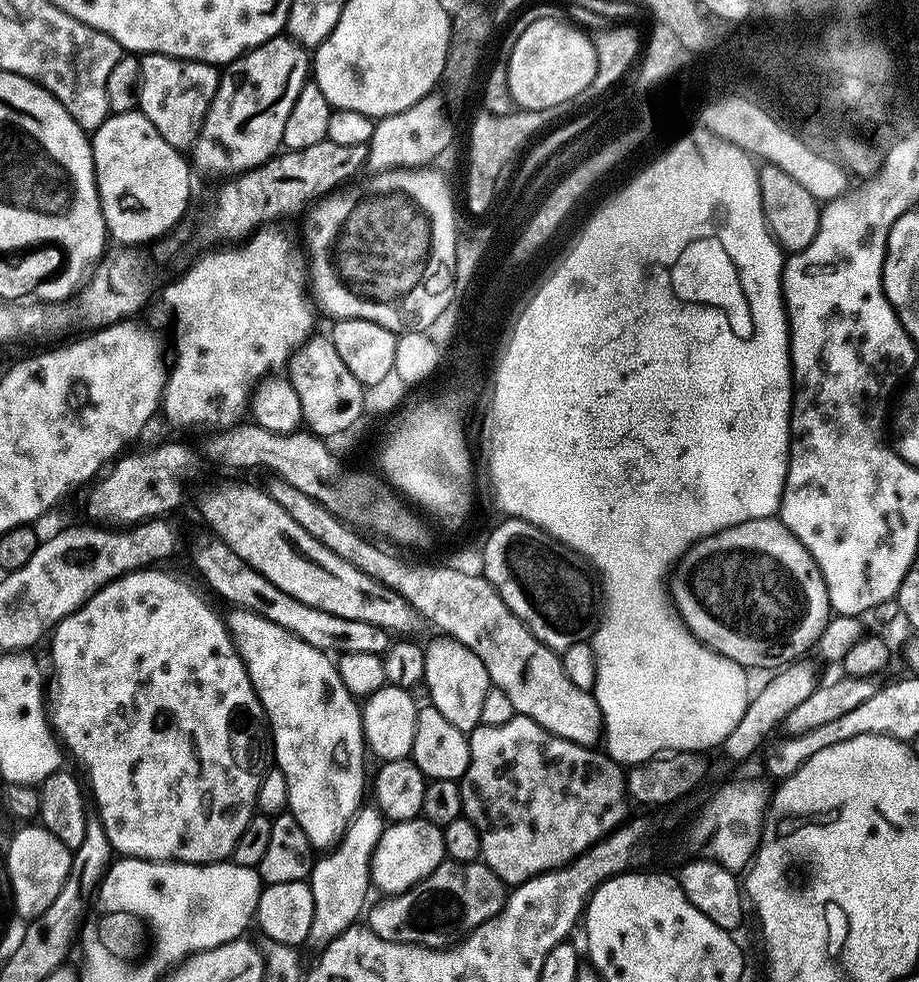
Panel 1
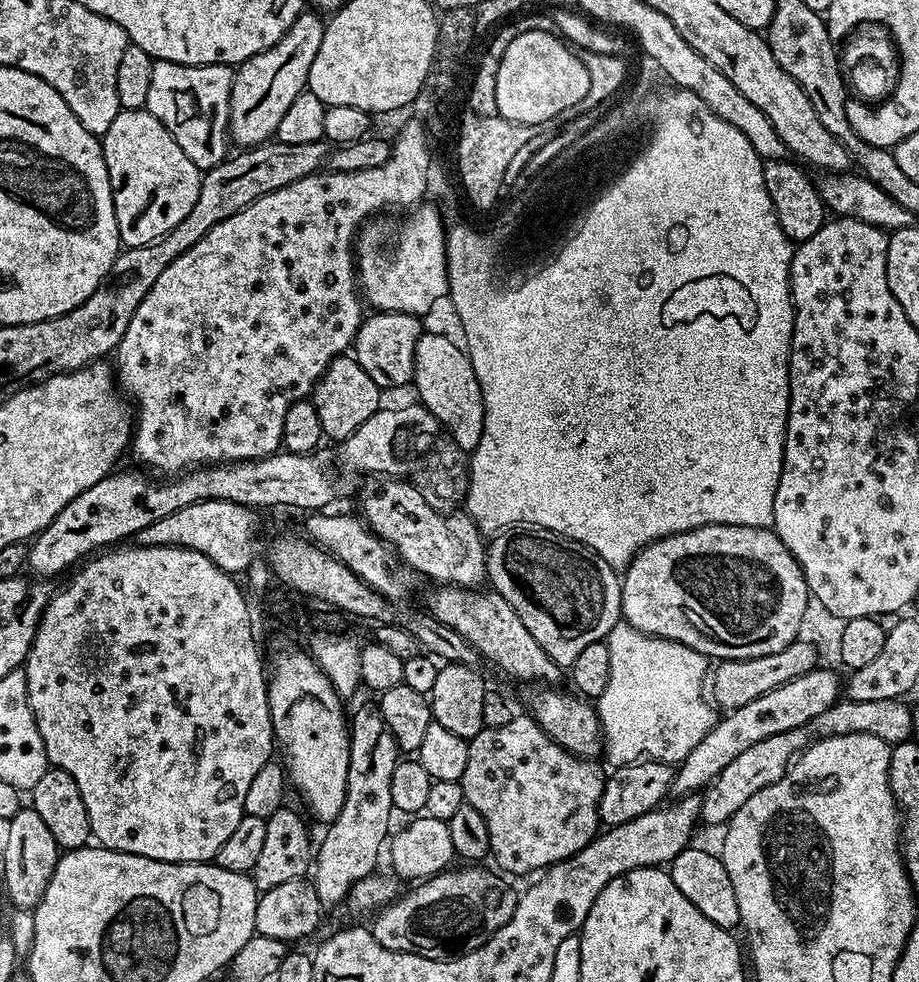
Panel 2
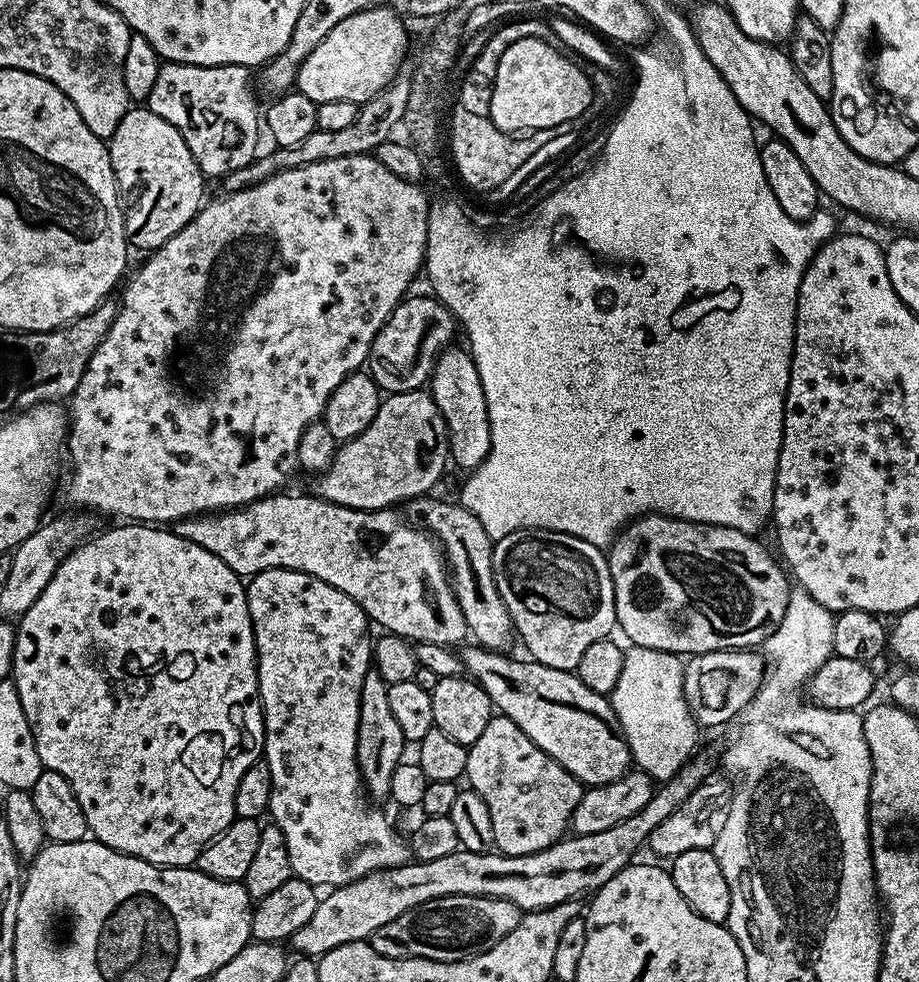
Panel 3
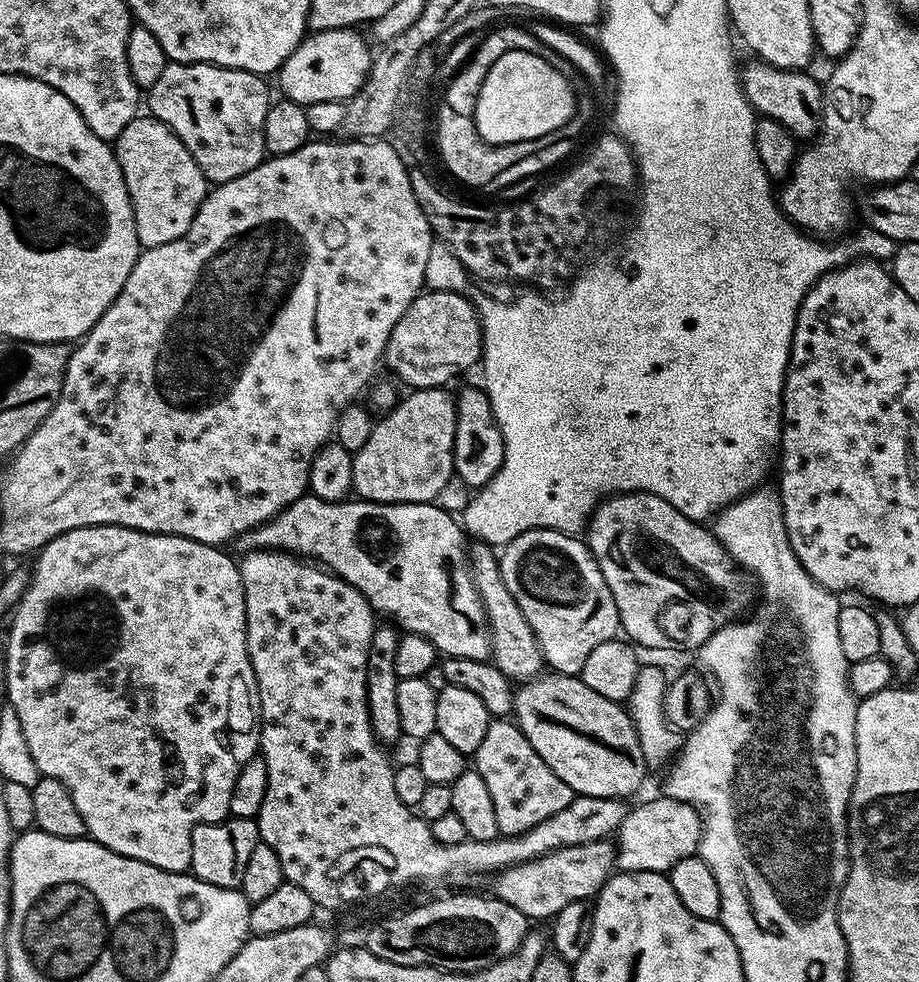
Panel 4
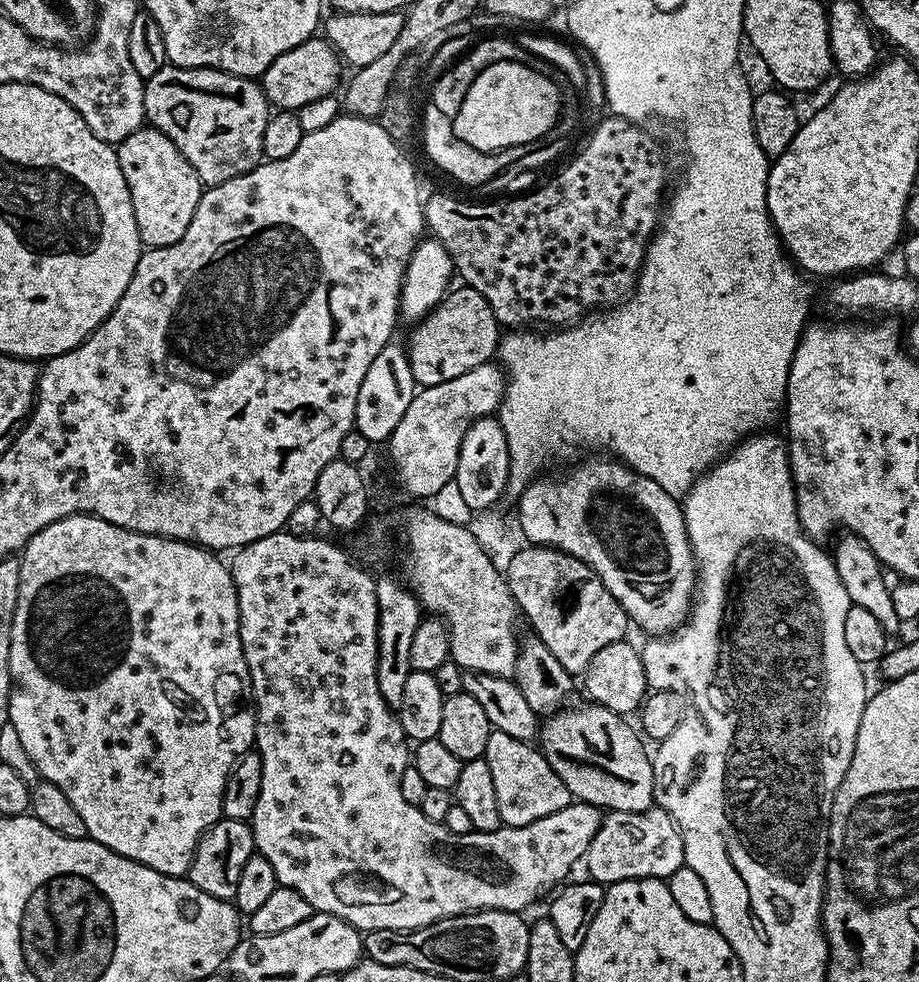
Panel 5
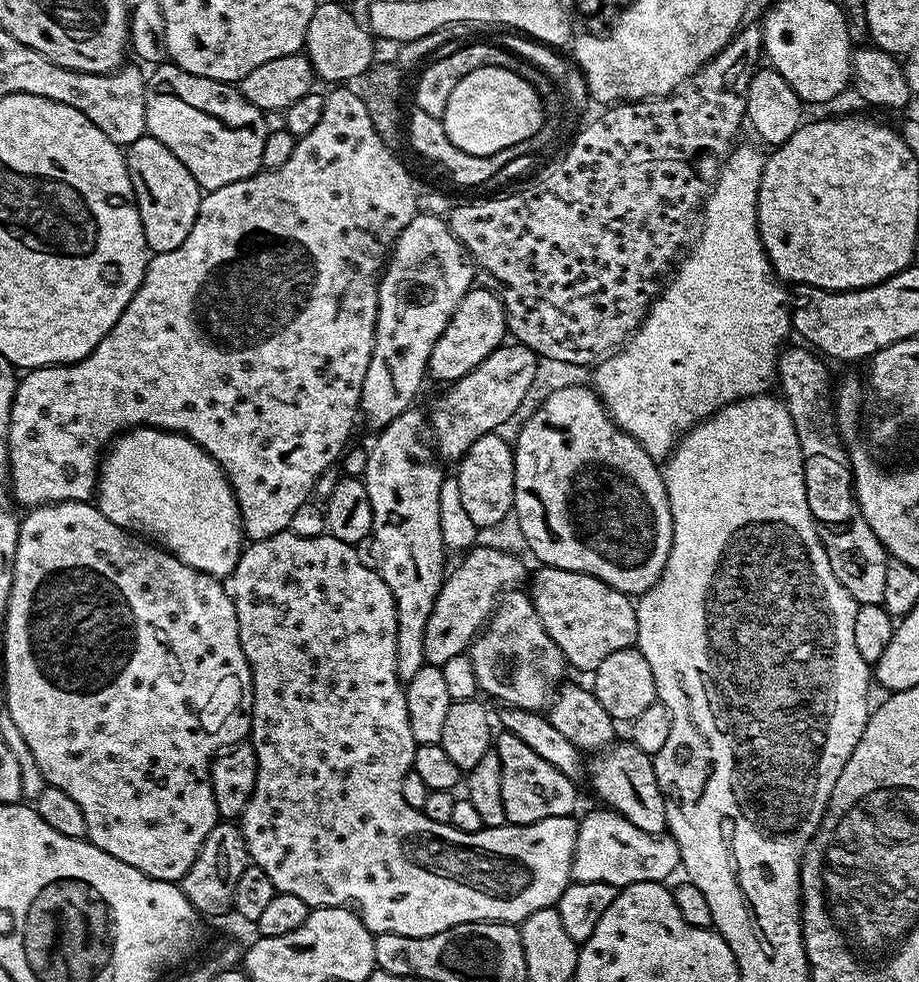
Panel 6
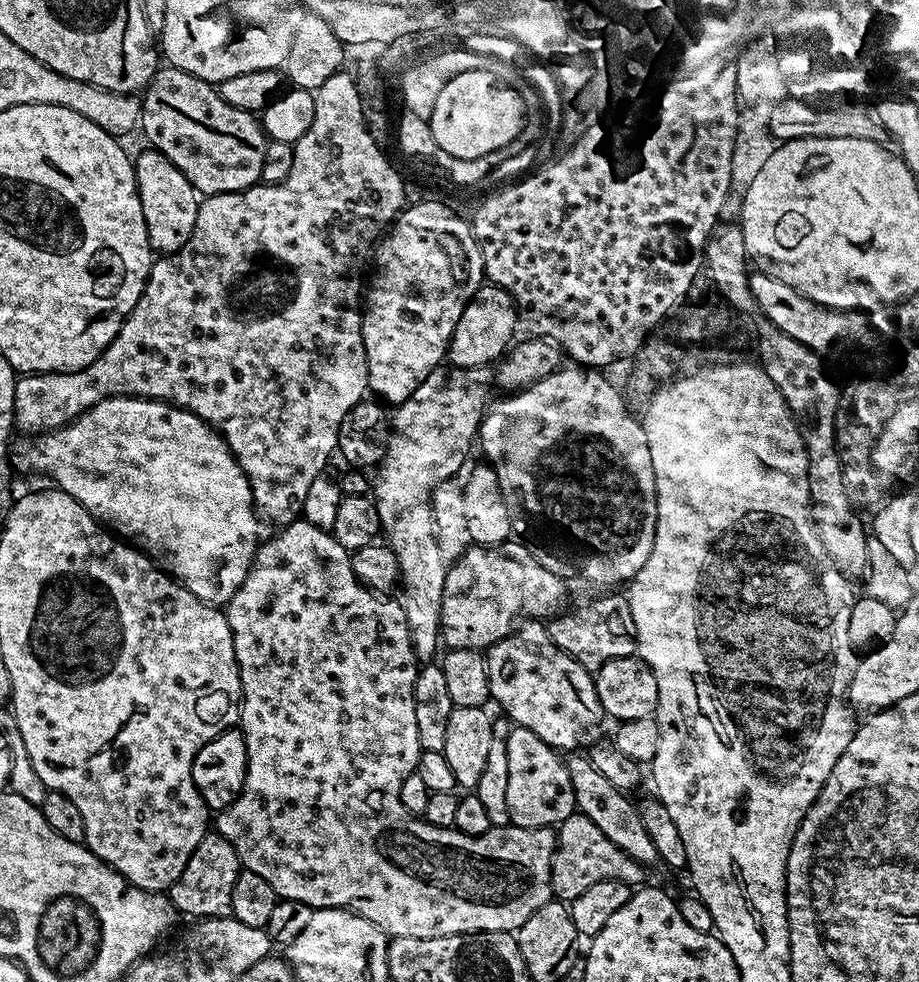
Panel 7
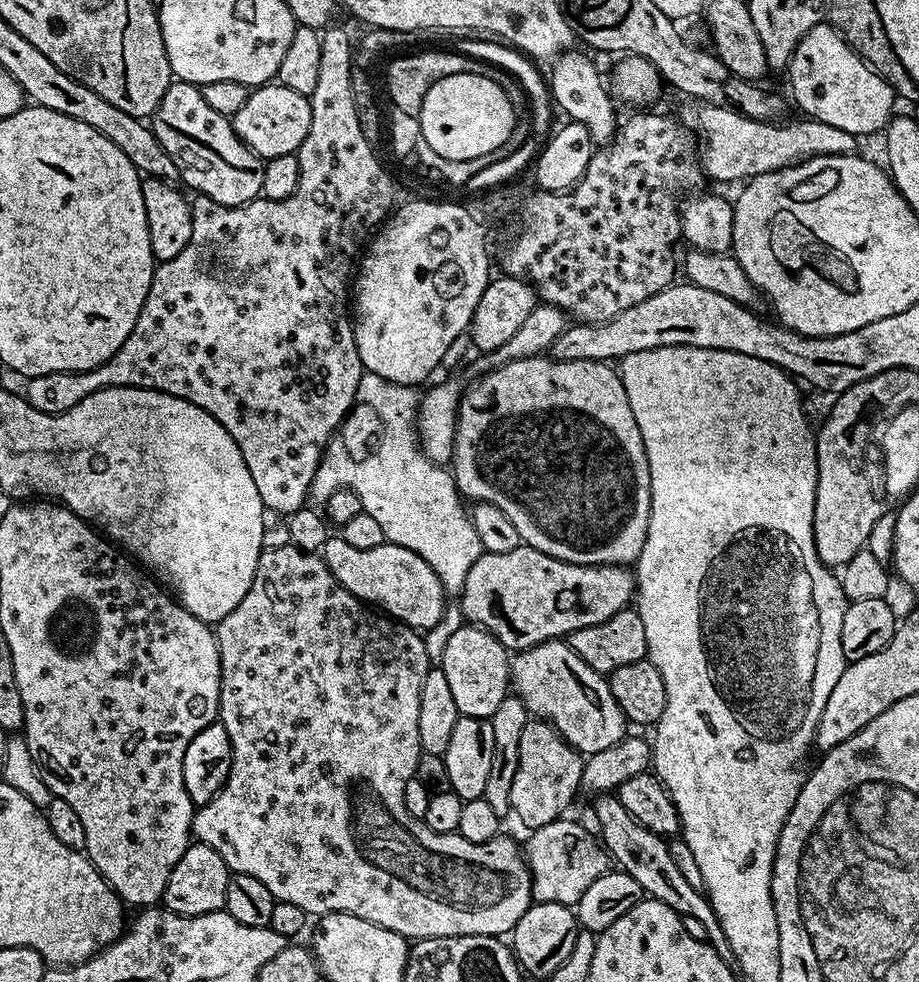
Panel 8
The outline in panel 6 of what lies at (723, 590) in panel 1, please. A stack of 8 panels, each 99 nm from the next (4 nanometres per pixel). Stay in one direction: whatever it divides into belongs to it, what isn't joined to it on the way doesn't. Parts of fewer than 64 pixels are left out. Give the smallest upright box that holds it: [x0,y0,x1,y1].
[512,384,672,594]

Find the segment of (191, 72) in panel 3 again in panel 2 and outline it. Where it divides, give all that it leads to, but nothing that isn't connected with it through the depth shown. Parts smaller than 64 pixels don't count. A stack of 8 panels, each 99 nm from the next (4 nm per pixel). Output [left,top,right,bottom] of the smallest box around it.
[146,60,233,170]

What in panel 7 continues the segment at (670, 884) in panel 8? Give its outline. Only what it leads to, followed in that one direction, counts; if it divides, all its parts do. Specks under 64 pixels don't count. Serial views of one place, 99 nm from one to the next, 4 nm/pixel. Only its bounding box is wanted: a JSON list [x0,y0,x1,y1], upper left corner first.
[565,752,659,866]

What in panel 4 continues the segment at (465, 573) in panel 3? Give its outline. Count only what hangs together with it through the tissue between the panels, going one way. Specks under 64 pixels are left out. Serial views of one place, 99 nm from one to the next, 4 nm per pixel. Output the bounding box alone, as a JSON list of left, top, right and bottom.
[470,543,545,682]

